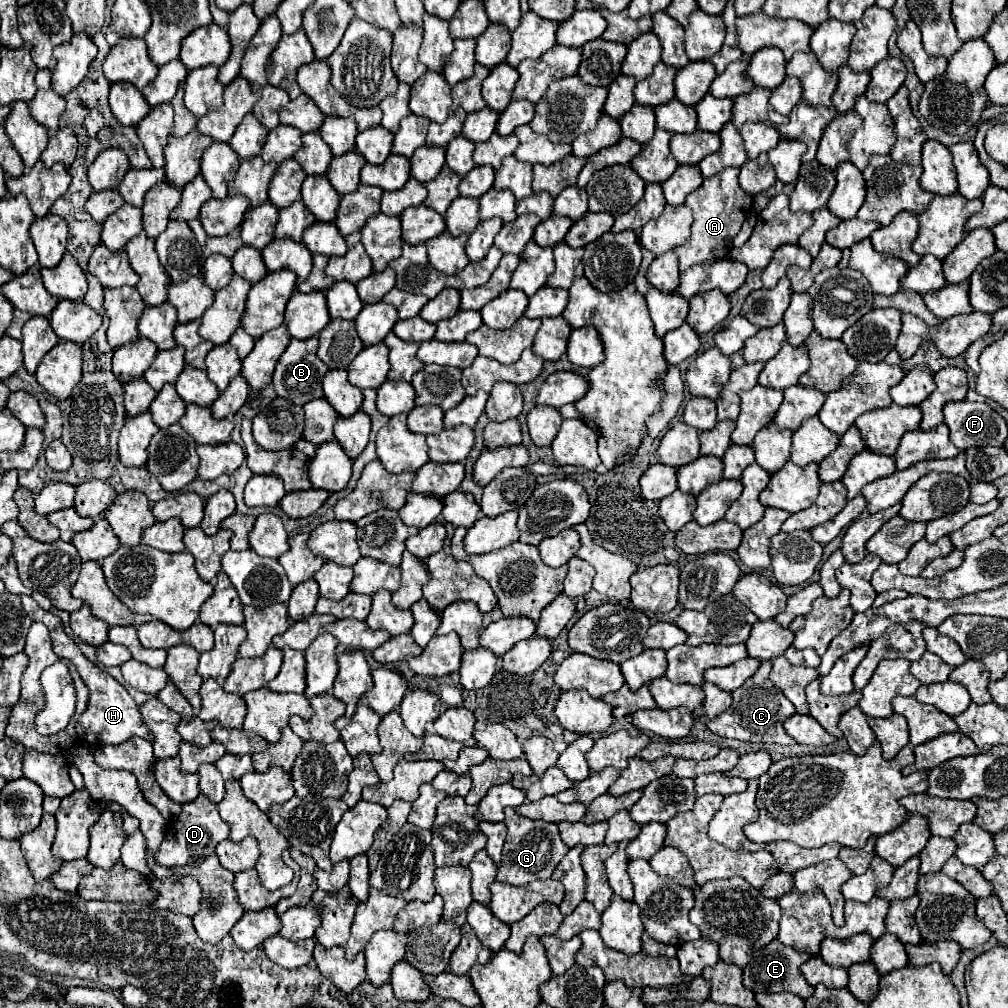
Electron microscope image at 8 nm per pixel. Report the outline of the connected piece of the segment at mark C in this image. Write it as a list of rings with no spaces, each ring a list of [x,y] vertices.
[[[762,661],[760,669],[748,679],[744,681],[742,687],[734,689],[732,695],[732,705],[730,709],[726,709],[724,713],[720,713],[720,717],[714,717],[712,721],[708,721],[708,729],[720,737],[730,737],[730,739],[740,739],[740,741],[756,741],[756,743],[778,743],[778,745],[794,745],[796,741],[784,731],[782,723],[794,715],[794,707],[790,705],[790,701],[782,695],[780,689],[776,689],[772,685],[772,681],[768,679],[772,665],[768,661]]]

